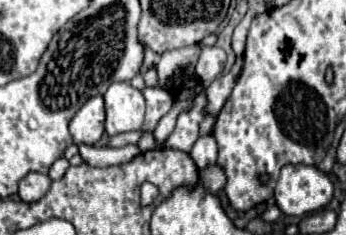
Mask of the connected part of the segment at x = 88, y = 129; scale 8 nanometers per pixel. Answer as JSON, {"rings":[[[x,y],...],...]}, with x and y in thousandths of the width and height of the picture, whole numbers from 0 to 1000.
{"rings":[[[260,413],[202,515],[214,609],[272,617],[301,566],[301,413]]]}

